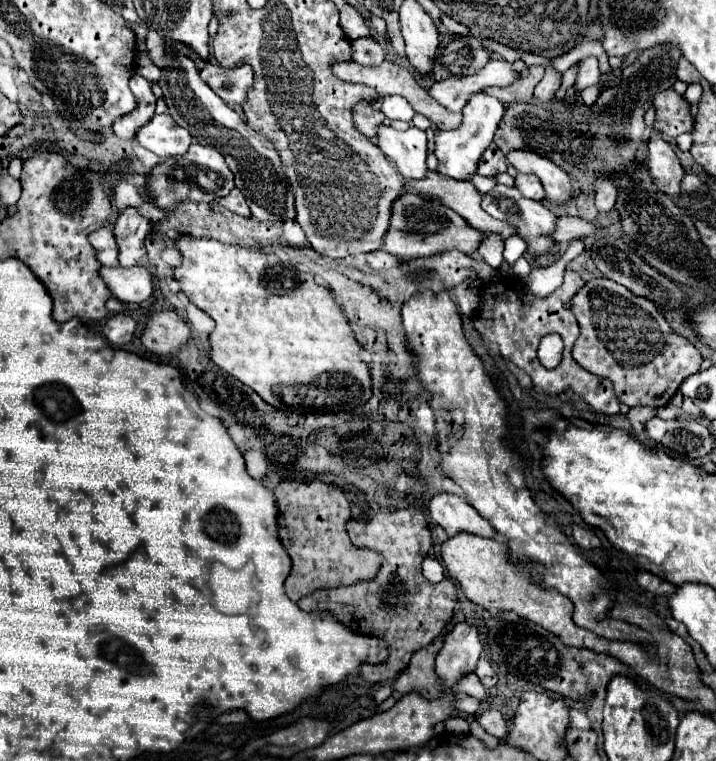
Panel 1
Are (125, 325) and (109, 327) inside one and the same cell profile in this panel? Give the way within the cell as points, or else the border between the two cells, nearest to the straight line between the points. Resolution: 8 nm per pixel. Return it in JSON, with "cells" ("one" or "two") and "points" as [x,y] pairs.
{"cells":"one","points":[[110,326]]}

